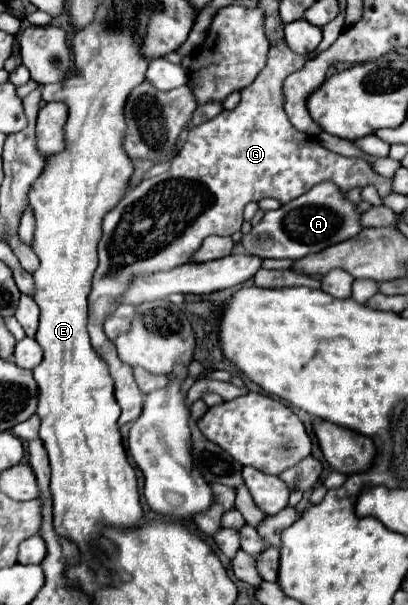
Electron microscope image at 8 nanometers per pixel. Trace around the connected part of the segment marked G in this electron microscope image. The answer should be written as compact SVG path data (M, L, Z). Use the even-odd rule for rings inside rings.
M281 40L271 46L267 66L259 72L259 76L253 80L253 84L241 88L241 102L231 112L221 112L209 122L203 122L201 126L195 126L189 130L187 140L183 148L177 152L177 156L171 162L169 176L159 174L155 178L141 180L137 186L133 186L127 196L103 218L103 238L99 242L99 268L93 276L93 290L89 296L89 336L93 348L107 360L111 378L115 380L115 398L121 406L121 418L119 426L135 420L141 414L143 408L143 394L139 392L133 368L119 360L113 340L109 340L103 332L103 322L117 310L119 300L123 298L129 284L135 280L135 276L141 274L153 274L177 268L191 258L191 254L201 246L201 242L215 234L215 236L231 236L233 232L241 230L243 224L243 208L249 202L259 202L263 198L275 198L281 204L287 204L289 200L301 196L309 188L321 182L333 182L343 192L349 192L351 188L363 188L367 184L373 184L379 190L379 196L385 196L391 192L391 178L383 178L373 172L373 168L363 158L345 158L341 154L335 154L327 148L323 148L319 142L309 142L311 138L305 136L305 132L297 132L283 110L283 82L289 74L301 70L307 60L311 60L313 54L293 54L287 44Z

